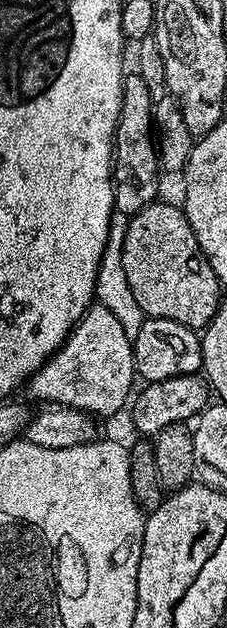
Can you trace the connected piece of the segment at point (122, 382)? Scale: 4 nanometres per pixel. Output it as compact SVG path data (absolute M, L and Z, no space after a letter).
M91 305L62 346L36 374L31 375L32 396L40 398L43 404L84 410L99 420L117 413L123 405L128 405L133 394L131 385L137 382L132 341L109 308Z

